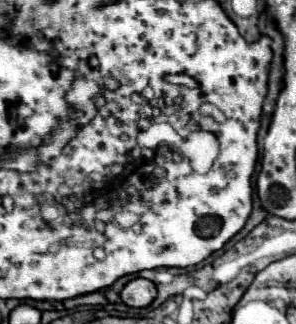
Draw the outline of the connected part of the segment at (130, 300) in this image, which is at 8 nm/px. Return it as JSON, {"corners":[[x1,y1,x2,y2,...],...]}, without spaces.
{"corners":[[141,277,131,279,121,291,121,299,129,307,147,307,147,305,151,305,151,301,155,297,157,297,155,285,147,279,141,279]]}

